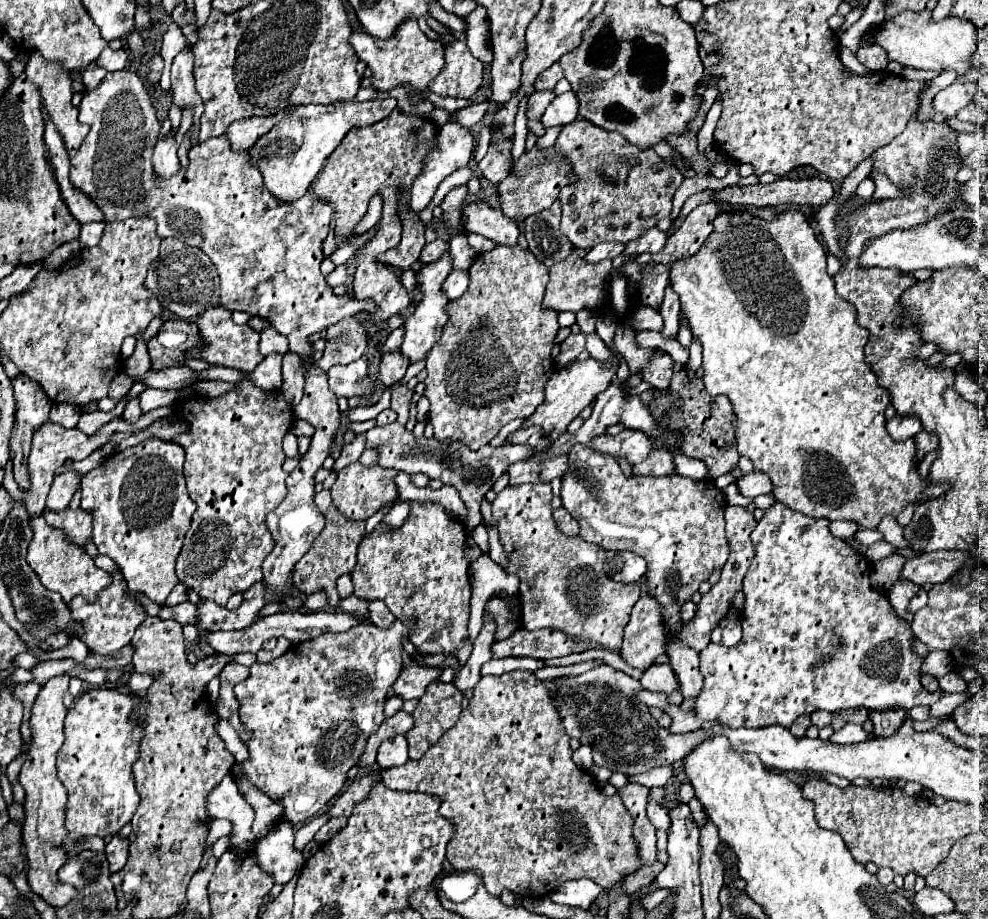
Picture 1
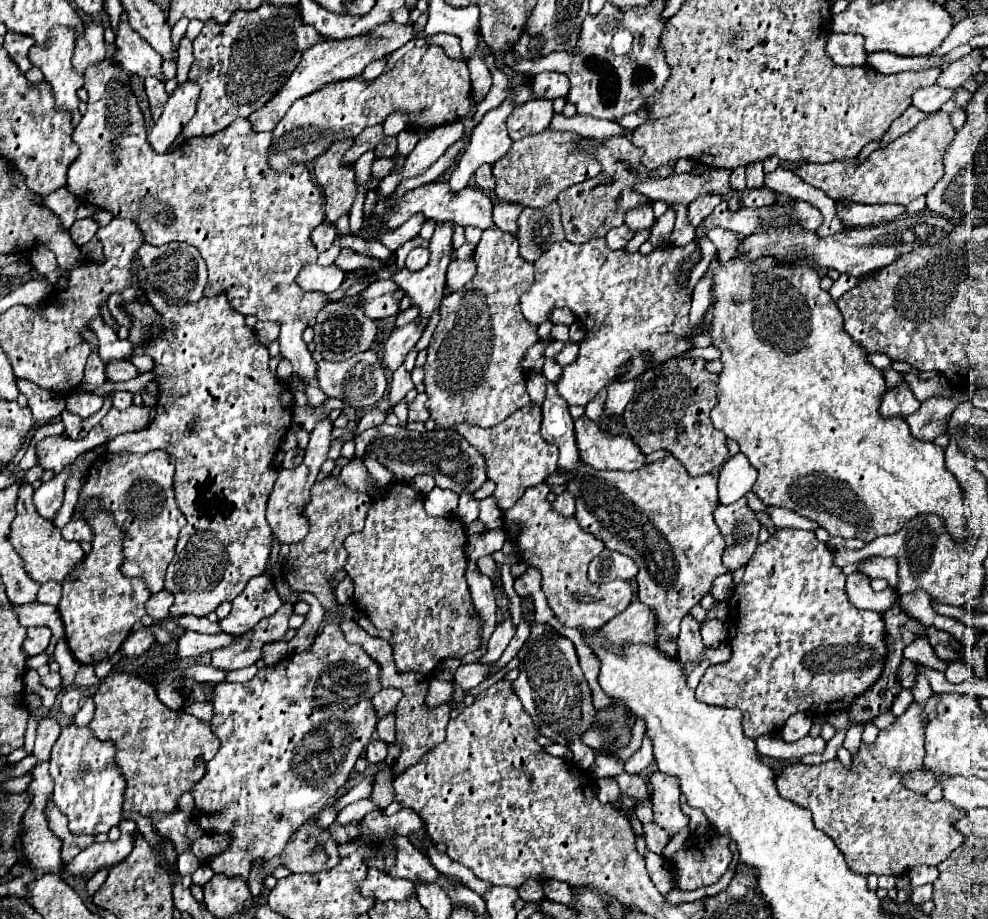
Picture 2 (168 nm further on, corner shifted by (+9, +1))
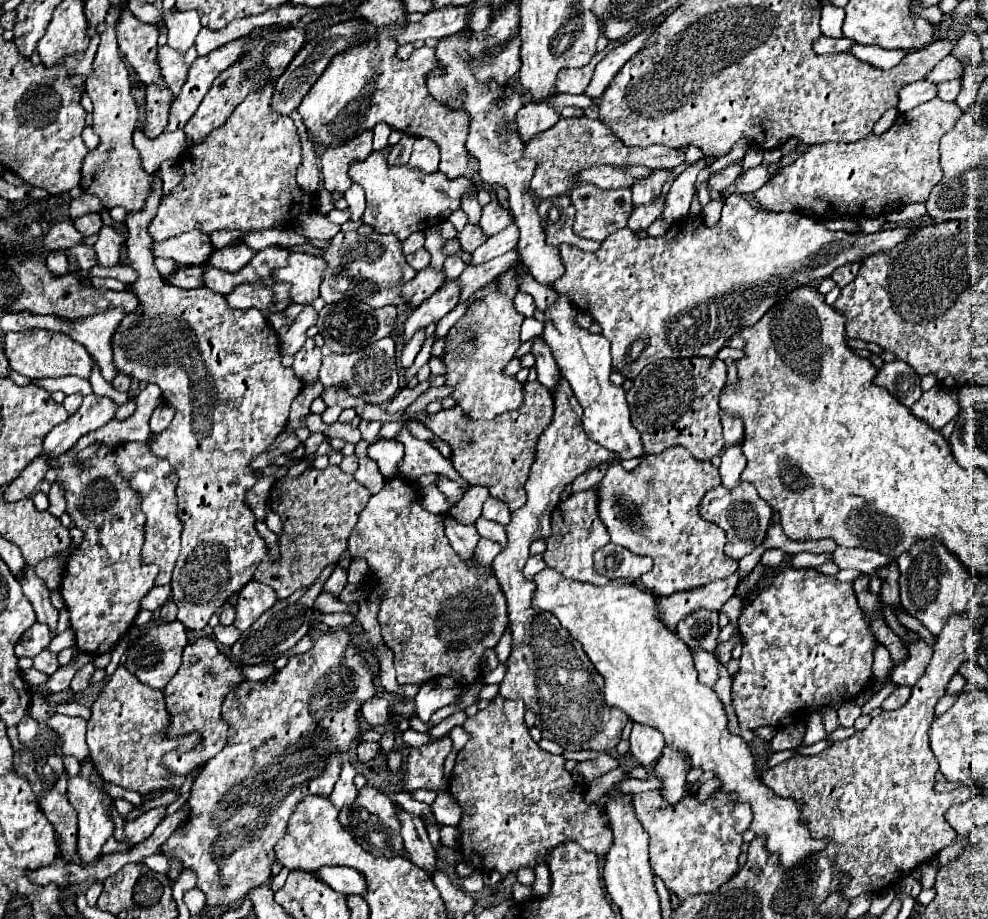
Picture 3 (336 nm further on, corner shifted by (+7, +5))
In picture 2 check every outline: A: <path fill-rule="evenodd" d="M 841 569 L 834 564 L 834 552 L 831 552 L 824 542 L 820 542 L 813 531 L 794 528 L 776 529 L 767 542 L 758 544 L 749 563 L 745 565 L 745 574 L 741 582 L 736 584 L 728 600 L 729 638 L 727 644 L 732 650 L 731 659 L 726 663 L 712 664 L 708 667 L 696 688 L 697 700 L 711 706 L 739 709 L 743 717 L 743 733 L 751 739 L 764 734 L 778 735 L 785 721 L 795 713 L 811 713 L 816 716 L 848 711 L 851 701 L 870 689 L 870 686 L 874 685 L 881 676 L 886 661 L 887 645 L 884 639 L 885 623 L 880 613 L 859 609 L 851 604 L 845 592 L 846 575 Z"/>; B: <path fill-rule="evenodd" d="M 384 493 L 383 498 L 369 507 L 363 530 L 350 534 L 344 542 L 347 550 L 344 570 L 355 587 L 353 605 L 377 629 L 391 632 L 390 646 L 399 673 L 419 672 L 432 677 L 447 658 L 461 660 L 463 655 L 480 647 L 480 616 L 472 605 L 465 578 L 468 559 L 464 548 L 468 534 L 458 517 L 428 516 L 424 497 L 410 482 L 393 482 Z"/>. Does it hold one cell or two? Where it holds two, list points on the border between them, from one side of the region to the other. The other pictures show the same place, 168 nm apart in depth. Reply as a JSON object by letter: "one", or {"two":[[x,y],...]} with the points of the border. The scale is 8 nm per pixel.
{"A":"one","B":"one"}

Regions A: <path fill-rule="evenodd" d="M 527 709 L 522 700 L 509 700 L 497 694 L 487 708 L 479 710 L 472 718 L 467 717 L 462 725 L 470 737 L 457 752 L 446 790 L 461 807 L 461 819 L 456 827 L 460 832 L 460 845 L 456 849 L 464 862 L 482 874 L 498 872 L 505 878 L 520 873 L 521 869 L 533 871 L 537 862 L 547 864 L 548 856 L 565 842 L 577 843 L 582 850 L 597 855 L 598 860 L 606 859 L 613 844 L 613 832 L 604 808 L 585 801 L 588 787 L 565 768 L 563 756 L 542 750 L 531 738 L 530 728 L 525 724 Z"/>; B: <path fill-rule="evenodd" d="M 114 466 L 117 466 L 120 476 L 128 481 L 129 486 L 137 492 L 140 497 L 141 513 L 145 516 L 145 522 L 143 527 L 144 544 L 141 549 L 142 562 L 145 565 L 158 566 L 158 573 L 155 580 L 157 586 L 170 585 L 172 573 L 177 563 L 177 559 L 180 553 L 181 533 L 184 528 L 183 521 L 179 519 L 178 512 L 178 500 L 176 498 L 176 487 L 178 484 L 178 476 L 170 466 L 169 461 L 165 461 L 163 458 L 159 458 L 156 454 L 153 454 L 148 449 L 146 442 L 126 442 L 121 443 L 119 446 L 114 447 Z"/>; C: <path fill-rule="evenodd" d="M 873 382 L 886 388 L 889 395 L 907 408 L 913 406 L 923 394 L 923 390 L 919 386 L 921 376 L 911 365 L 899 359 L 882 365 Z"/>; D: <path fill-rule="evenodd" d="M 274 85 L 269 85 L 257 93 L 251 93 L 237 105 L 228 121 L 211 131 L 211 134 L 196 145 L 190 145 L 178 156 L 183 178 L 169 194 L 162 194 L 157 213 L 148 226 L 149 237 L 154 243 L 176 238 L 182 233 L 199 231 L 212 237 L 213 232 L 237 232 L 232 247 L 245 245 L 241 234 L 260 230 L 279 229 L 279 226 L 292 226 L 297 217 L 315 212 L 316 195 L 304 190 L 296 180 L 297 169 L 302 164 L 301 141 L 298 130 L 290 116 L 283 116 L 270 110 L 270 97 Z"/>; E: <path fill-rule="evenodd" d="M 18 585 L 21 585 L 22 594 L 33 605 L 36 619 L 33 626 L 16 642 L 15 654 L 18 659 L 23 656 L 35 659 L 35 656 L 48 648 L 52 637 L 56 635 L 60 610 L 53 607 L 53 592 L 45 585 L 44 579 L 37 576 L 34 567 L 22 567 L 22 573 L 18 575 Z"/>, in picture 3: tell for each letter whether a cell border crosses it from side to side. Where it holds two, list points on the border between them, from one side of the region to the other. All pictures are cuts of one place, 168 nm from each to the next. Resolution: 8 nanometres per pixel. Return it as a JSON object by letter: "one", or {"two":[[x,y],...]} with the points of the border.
{"A":"one","B":"one","C":"one","D":"one","E":{"two":[[35,621],[44,623],[52,636]]}}

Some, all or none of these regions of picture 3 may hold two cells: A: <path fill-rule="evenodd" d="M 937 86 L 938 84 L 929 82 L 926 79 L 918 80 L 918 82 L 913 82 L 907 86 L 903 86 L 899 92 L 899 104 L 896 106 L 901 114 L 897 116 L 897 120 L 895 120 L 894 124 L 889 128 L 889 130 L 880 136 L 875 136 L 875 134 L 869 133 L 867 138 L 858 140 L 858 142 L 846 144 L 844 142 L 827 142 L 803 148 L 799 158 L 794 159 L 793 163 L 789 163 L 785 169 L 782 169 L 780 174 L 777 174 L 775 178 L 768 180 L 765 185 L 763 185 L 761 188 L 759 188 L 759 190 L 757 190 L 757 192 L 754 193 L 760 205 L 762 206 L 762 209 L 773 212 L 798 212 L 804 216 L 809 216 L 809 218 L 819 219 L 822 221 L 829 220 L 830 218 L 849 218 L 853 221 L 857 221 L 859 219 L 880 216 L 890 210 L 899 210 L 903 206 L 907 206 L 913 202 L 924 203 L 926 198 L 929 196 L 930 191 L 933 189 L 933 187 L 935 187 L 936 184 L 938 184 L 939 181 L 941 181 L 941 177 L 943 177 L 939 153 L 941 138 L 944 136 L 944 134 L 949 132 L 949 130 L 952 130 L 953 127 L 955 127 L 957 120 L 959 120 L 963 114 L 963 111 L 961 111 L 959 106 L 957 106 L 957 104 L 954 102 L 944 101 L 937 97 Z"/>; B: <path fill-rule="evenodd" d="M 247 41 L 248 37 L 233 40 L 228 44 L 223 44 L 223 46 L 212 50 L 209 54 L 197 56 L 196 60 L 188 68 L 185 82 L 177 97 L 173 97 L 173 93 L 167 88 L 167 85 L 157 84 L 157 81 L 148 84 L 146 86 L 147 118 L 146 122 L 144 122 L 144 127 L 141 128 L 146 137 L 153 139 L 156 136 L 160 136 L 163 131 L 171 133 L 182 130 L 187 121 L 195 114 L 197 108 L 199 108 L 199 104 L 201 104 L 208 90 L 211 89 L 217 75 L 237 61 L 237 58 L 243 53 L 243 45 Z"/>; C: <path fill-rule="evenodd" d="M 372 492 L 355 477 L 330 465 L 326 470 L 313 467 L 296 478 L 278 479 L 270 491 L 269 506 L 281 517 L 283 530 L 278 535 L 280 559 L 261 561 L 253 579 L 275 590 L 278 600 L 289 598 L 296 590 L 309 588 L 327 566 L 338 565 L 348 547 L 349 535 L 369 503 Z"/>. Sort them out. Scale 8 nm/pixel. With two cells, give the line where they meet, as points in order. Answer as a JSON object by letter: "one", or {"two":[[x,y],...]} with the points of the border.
{"A":{"two":[[936,97],[918,105],[901,113]]},"B":{"two":[[174,97],[170,102],[167,120],[163,126],[164,130]]},"C":"one"}

